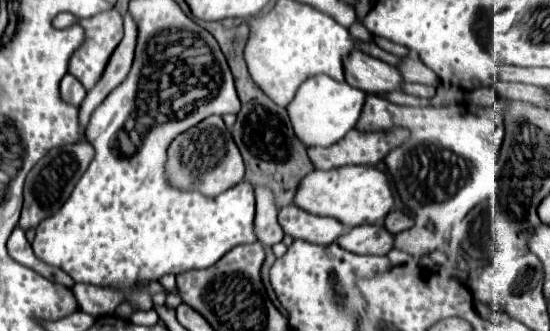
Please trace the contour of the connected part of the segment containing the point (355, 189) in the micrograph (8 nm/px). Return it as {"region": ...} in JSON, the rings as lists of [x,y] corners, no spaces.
{"region":[[[342,166],[334,170],[314,170],[308,174],[296,192],[294,204],[320,216],[332,216],[342,220],[344,226],[374,224],[384,220],[386,214],[394,208],[394,194],[384,172],[374,166]]]}

